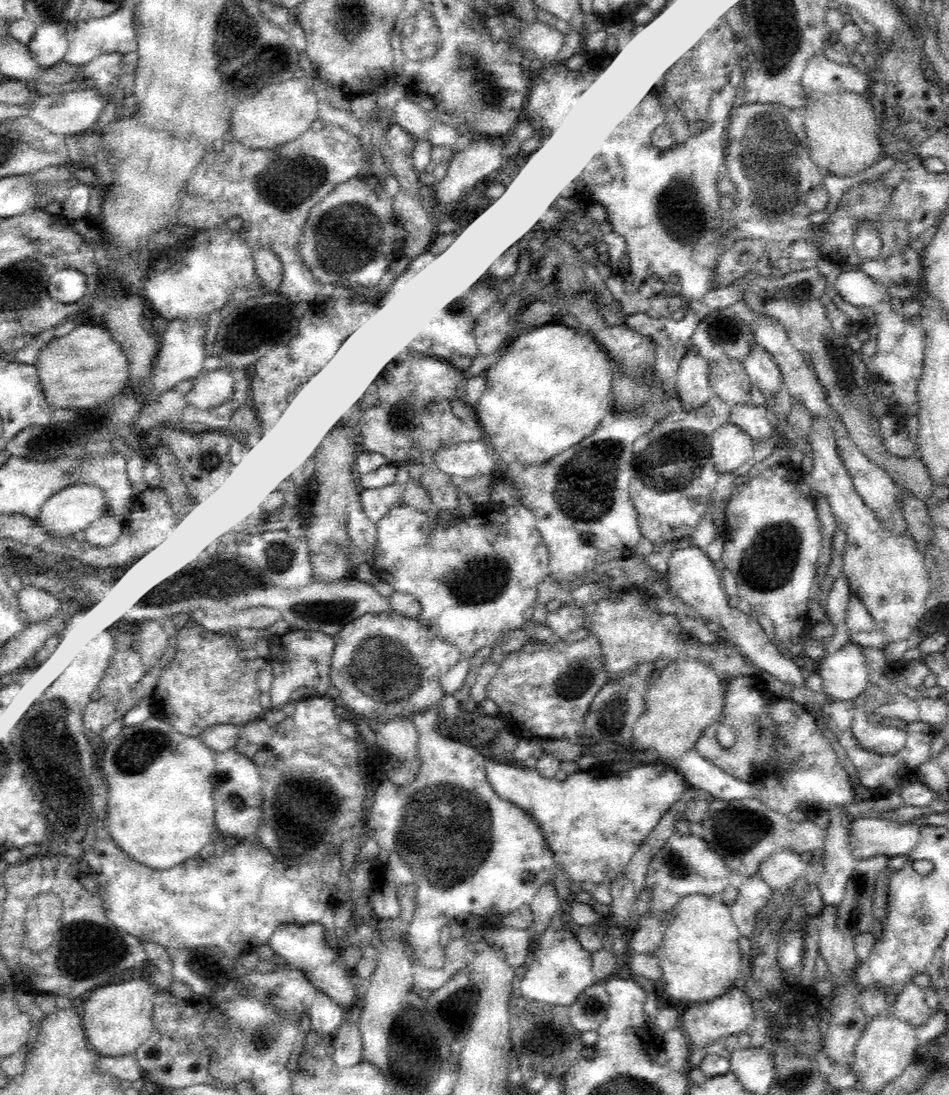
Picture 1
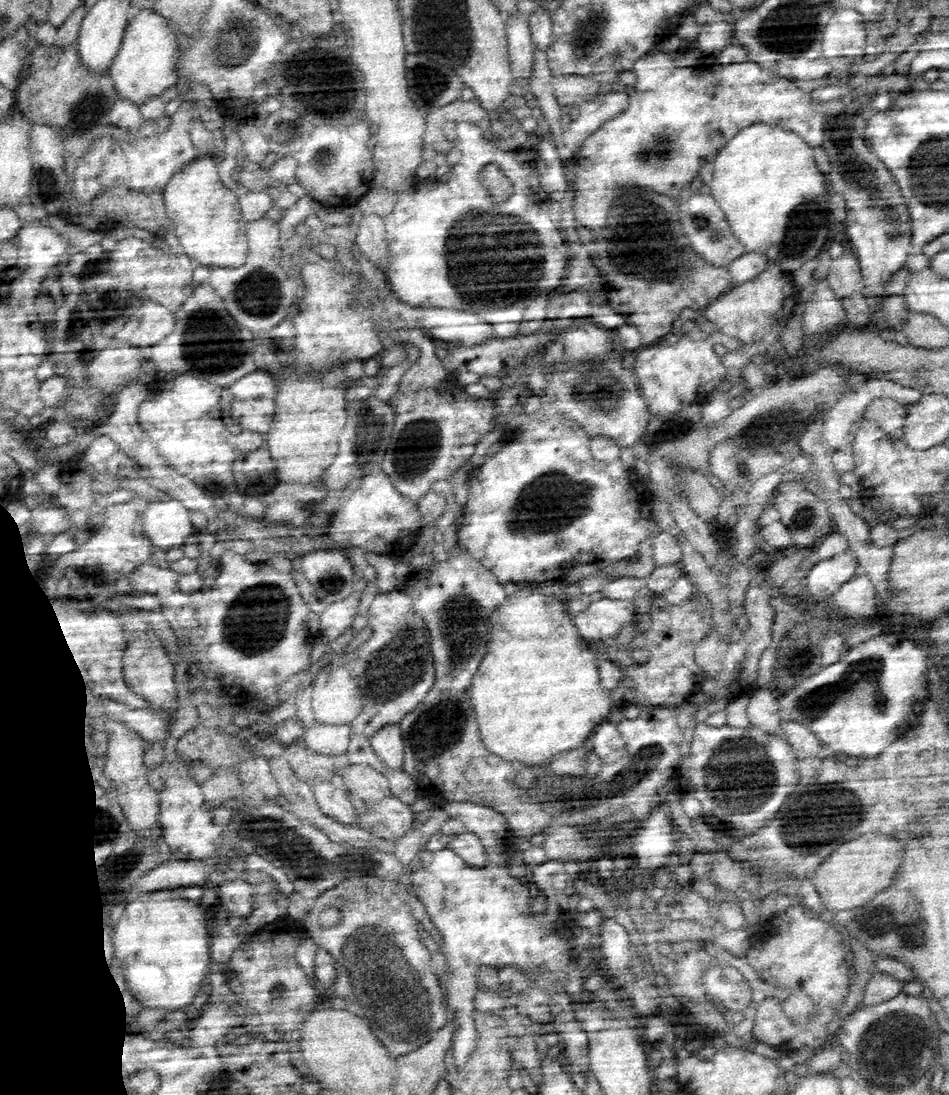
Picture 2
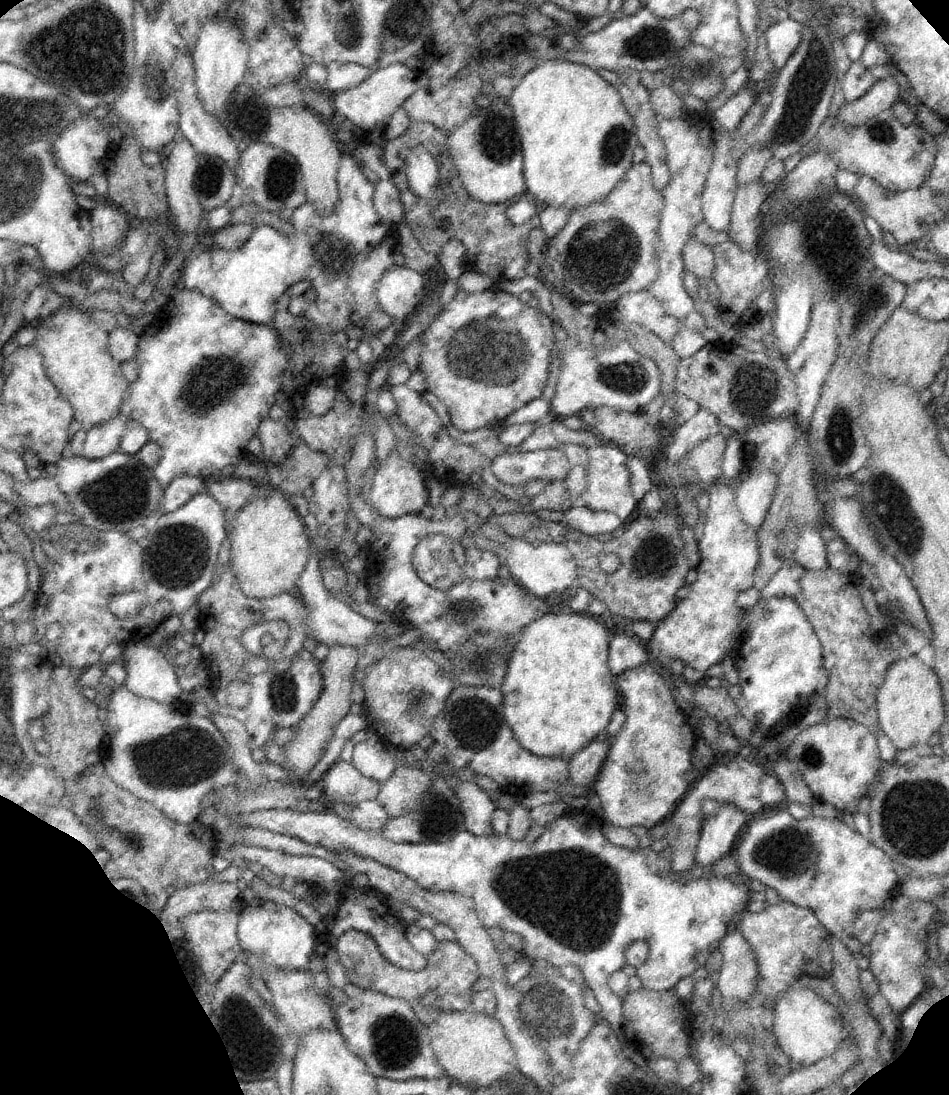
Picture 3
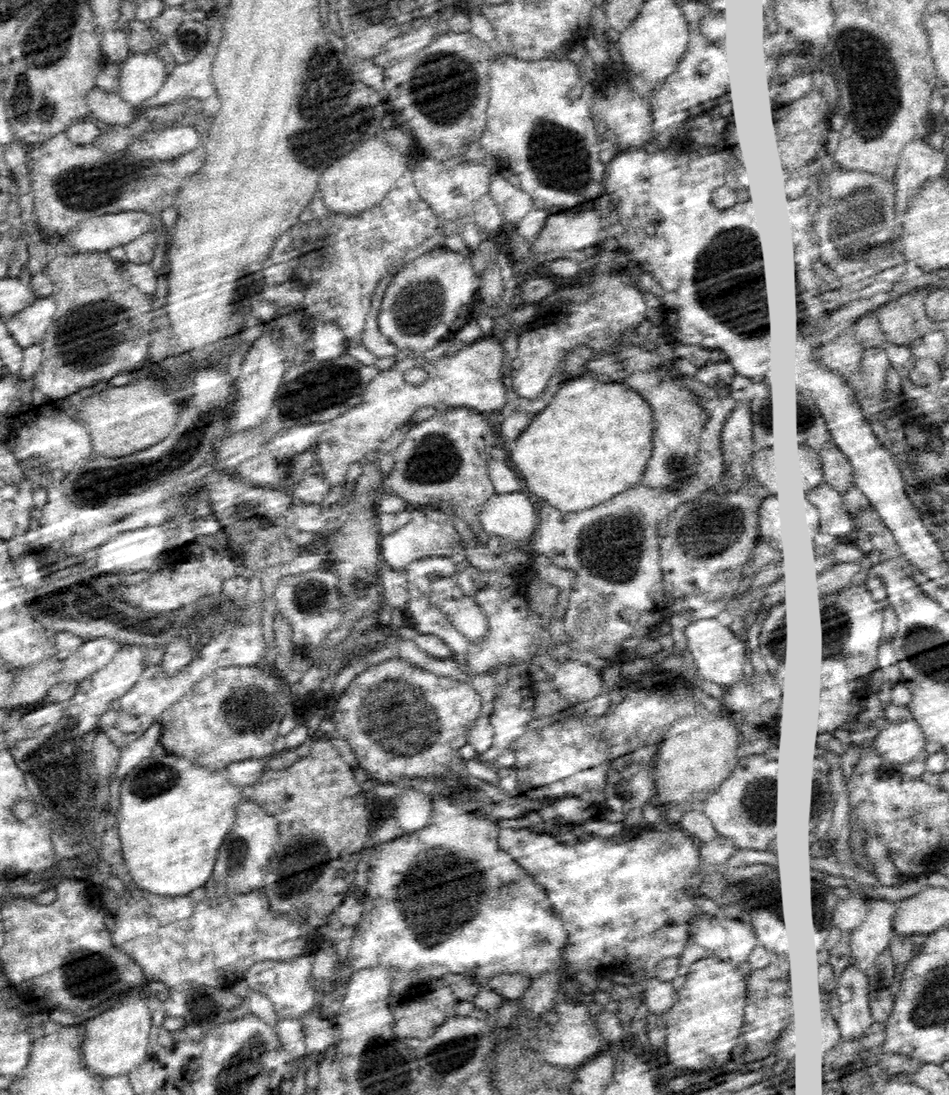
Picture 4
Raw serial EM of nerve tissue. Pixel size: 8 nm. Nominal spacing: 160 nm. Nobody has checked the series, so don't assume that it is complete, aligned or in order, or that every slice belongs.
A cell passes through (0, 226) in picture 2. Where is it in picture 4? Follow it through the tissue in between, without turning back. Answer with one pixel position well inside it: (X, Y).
(932, 1078)

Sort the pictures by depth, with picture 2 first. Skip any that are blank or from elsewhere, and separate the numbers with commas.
2, 1, 4, 3

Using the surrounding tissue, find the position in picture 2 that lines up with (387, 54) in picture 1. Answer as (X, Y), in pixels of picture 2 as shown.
(760, 962)

